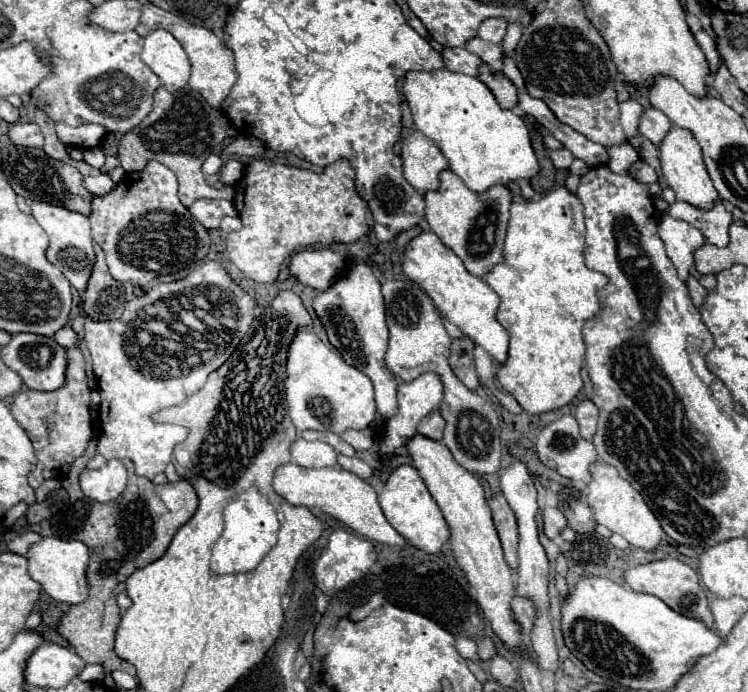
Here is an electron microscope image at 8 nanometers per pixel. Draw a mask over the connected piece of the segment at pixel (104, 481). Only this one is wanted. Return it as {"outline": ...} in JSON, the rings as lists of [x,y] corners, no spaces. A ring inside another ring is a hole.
{"outline":[[[108,461],[100,469],[84,469],[80,473],[80,489],[88,499],[108,503],[124,491],[126,479],[126,467],[120,461]]]}

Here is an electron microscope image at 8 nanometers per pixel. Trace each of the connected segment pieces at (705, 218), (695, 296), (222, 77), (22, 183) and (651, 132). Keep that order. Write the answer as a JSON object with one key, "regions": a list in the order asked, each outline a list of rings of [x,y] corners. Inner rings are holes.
{"regions":[[[[660,197],[654,201],[654,205],[660,213],[666,213],[674,219],[682,219],[682,221],[694,225],[696,229],[700,229],[708,243],[712,243],[716,247],[728,245],[728,227],[732,223],[732,213],[726,211],[722,201],[716,201],[712,209],[700,209],[686,201],[676,201],[676,203],[668,205]]],[[[688,277],[688,279],[686,279],[686,287],[688,287],[688,293],[690,293],[692,303],[694,303],[696,307],[700,307],[702,301],[704,301],[704,297],[706,297],[706,289],[704,289],[694,277]]],[[[146,3],[142,7],[142,19],[140,19],[140,25],[136,27],[136,33],[140,37],[146,37],[150,31],[154,29],[166,29],[170,31],[178,43],[184,47],[184,51],[188,53],[188,59],[190,59],[190,65],[192,65],[192,73],[190,73],[190,87],[194,91],[198,91],[206,101],[208,105],[214,105],[214,107],[220,107],[220,103],[224,101],[224,97],[230,93],[230,89],[234,87],[236,83],[236,71],[234,71],[234,57],[230,53],[230,49],[226,49],[226,45],[222,43],[222,39],[218,35],[214,35],[210,29],[206,27],[198,27],[198,25],[190,25],[188,21],[180,19],[178,15],[174,13],[168,13],[152,3]]],[[[12,147],[10,153],[2,159],[2,173],[8,179],[8,183],[14,189],[16,195],[24,197],[26,201],[46,201],[60,207],[66,207],[70,211],[78,211],[88,215],[90,213],[90,197],[92,193],[86,193],[82,185],[82,175],[78,169],[70,167],[64,161],[56,161],[48,157],[42,149],[36,147]]],[[[654,107],[644,109],[644,113],[640,115],[638,129],[640,129],[640,133],[642,133],[646,139],[650,139],[654,145],[660,145],[662,137],[668,133],[670,127],[672,127],[670,119],[668,119],[662,111],[658,111],[658,109],[654,109]]]]}

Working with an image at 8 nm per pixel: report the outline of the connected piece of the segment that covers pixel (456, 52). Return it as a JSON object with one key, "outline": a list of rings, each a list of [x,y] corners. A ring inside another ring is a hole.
{"outline":[[[446,47],[442,51],[442,59],[444,59],[444,65],[448,71],[458,71],[458,73],[472,75],[472,77],[476,75],[478,65],[482,63],[476,55],[468,53],[462,47]]]}

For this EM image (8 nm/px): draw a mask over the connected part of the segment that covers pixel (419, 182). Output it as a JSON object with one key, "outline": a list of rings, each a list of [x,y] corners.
{"outline":[[[420,131],[404,137],[400,143],[404,179],[418,191],[438,189],[438,173],[448,169],[442,151]]]}

